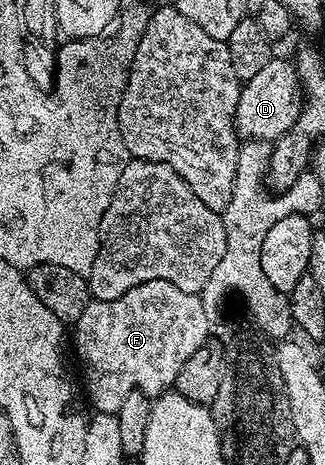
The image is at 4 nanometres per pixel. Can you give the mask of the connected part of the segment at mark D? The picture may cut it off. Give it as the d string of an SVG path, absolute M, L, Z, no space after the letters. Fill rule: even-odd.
M277 58L267 60L265 66L251 80L245 81L240 89L239 100L233 107L232 128L242 135L243 141L273 141L294 123L300 111L295 69Z

